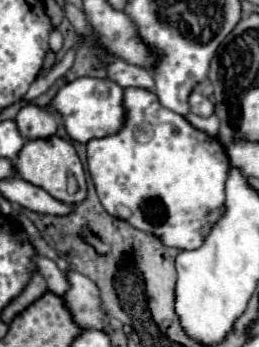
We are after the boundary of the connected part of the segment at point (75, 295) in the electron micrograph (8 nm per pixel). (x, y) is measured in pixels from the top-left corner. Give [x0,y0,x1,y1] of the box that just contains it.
[62,270,106,328]

